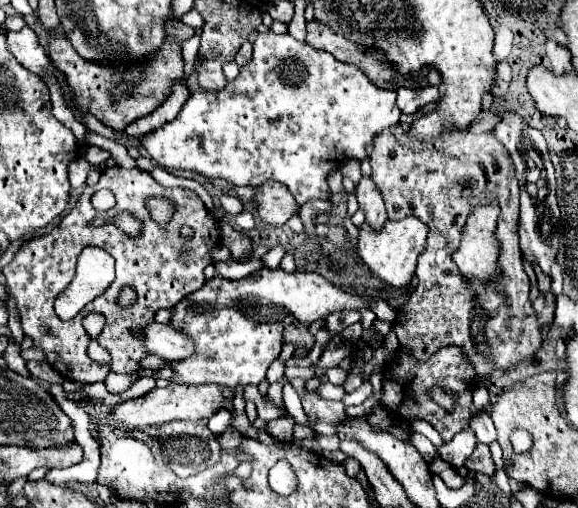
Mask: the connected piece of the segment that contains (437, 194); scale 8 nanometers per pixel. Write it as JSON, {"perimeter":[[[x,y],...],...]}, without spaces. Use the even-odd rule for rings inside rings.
{"perimeter":[[[391,129],[381,131],[373,139],[373,153],[369,155],[371,167],[373,167],[373,181],[383,193],[389,219],[403,219],[405,215],[415,215],[429,227],[427,235],[427,247],[419,255],[417,263],[417,277],[419,285],[415,293],[409,297],[409,301],[397,309],[395,319],[395,333],[403,347],[413,351],[413,357],[419,361],[427,361],[435,351],[439,351],[445,345],[461,345],[465,347],[465,353],[475,363],[477,373],[481,377],[489,375],[497,367],[511,367],[517,365],[521,359],[531,359],[535,351],[541,347],[541,327],[533,309],[533,303],[529,301],[529,277],[525,271],[521,271],[521,249],[519,249],[519,235],[517,235],[517,219],[519,219],[519,185],[515,177],[515,165],[511,161],[509,151],[499,143],[499,139],[487,131],[487,133],[471,133],[465,131],[465,145],[461,147],[459,155],[443,153],[443,151],[413,151],[411,147],[405,147],[397,141]],[[487,199],[495,199],[501,207],[501,215],[497,219],[497,239],[501,243],[501,255],[499,265],[503,269],[497,283],[491,283],[487,287],[473,281],[473,287],[459,275],[455,269],[455,263],[451,261],[451,253],[459,247],[461,229],[467,221],[467,215],[475,203],[485,203]]]}

